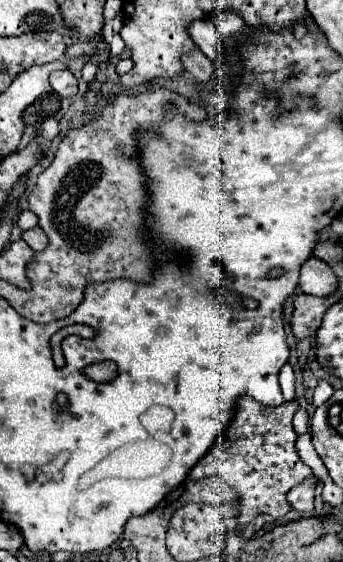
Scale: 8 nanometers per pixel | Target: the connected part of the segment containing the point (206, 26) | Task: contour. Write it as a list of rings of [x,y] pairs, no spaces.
[[[202,18],[202,20],[194,20],[190,24],[188,30],[190,38],[194,40],[194,44],[210,58],[210,60],[218,60],[218,44],[220,44],[220,32],[214,26],[214,22],[210,18]]]

